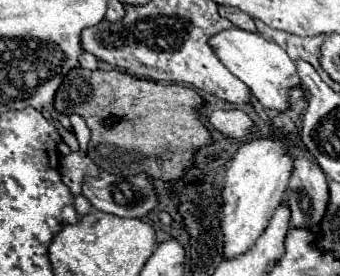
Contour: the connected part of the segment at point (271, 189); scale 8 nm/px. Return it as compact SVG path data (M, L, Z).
M261 137L239 145L239 151L229 161L225 171L223 187L223 209L221 209L221 235L223 235L223 257L233 259L247 253L261 233L267 229L275 209L283 203L283 193L291 177L293 163L289 161L289 147L277 137Z

